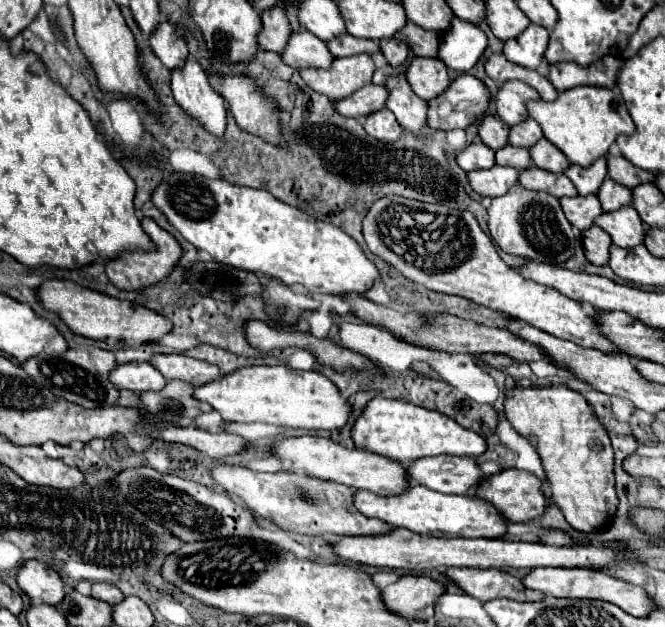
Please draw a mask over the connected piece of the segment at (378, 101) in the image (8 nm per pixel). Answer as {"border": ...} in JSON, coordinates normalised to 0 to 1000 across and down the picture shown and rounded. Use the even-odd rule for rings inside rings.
{"border":[[[550,134],[547,140],[535,144],[529,153],[523,153],[511,163],[502,163],[502,172],[514,185],[541,188],[541,185],[553,185],[553,179],[565,179],[565,175],[577,172],[580,156],[583,156],[583,147],[577,137]]]}

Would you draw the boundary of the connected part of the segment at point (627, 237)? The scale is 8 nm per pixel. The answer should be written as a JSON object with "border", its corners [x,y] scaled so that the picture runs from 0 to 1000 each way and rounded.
{"border":[[[950,329],[929,332],[926,338],[905,338],[893,357],[914,370],[920,386],[932,396],[953,396],[968,386],[968,357]]]}

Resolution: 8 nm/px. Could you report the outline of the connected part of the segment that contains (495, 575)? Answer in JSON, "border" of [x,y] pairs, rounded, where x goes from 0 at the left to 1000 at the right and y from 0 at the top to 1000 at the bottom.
{"border":[[[674,906],[671,915],[707,951],[713,951],[722,960],[746,957],[746,954],[764,954],[776,960],[806,960],[818,957],[815,944],[797,941],[785,931],[782,922],[734,906],[734,909],[716,909],[716,906]]]}

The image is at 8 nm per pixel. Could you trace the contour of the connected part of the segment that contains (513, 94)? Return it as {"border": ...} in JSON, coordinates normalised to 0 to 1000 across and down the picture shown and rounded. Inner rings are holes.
{"border":[[[764,128],[752,137],[752,144],[743,153],[746,179],[764,201],[782,198],[788,188],[794,188],[791,163],[809,159],[809,156],[812,156],[809,147],[797,140],[794,134],[779,131],[779,128]]]}

